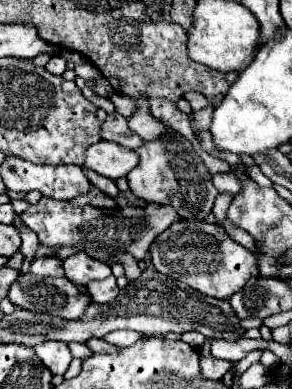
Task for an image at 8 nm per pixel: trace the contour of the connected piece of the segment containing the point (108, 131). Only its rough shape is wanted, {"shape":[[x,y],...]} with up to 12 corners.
{"shape":[[108,113],[100,125],[100,139],[128,149],[144,143],[128,129],[126,117]]}

